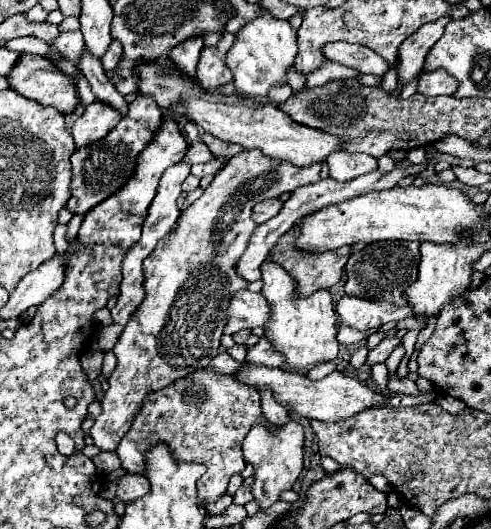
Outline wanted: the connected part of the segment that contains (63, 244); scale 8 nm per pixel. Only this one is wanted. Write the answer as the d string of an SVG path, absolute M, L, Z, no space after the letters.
M58 224L56 226L53 235L54 244L56 248L55 255L63 254L67 250L68 242L65 239L67 229L68 229L67 224L65 225Z

